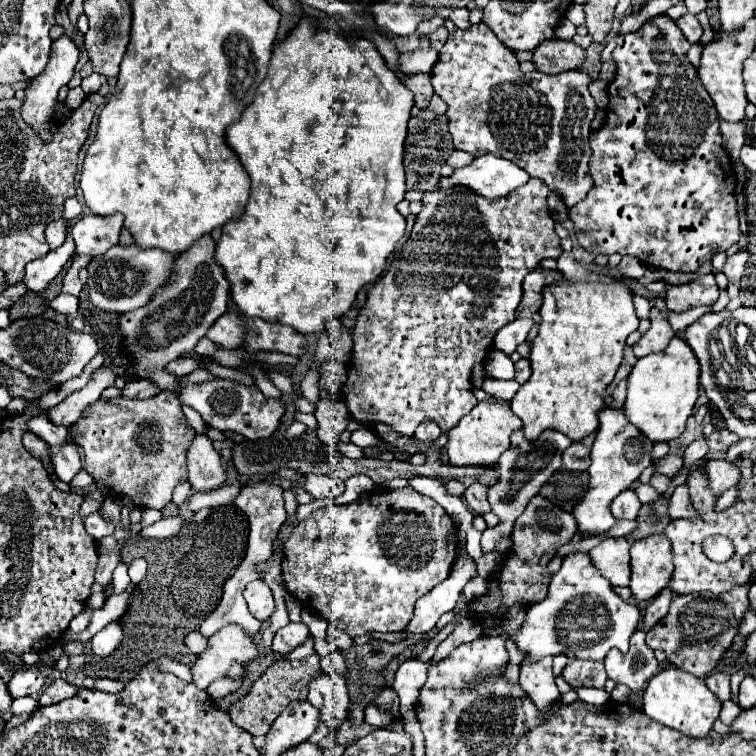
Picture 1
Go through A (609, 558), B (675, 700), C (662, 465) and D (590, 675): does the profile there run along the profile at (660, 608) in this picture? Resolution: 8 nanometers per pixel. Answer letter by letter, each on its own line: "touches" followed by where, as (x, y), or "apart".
A: apart
B: apart
C: apart
D: apart

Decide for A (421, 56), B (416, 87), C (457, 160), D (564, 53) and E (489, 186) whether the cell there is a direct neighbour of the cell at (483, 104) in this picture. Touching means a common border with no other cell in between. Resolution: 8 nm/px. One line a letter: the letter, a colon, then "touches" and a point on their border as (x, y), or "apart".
A: touches (435, 63)
B: touches (430, 84)
C: touches (465, 152)
D: touches (556, 73)
E: touches (505, 159)

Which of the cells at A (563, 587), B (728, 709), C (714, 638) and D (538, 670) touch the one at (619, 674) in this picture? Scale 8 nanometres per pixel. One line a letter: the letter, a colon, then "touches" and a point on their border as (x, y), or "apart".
A: touches (618, 650)
B: apart
C: touches (646, 642)
D: apart

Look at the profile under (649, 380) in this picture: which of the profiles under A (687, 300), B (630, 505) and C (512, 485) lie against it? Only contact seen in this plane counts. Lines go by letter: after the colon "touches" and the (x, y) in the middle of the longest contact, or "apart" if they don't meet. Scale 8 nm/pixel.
A: apart
B: apart
C: apart

